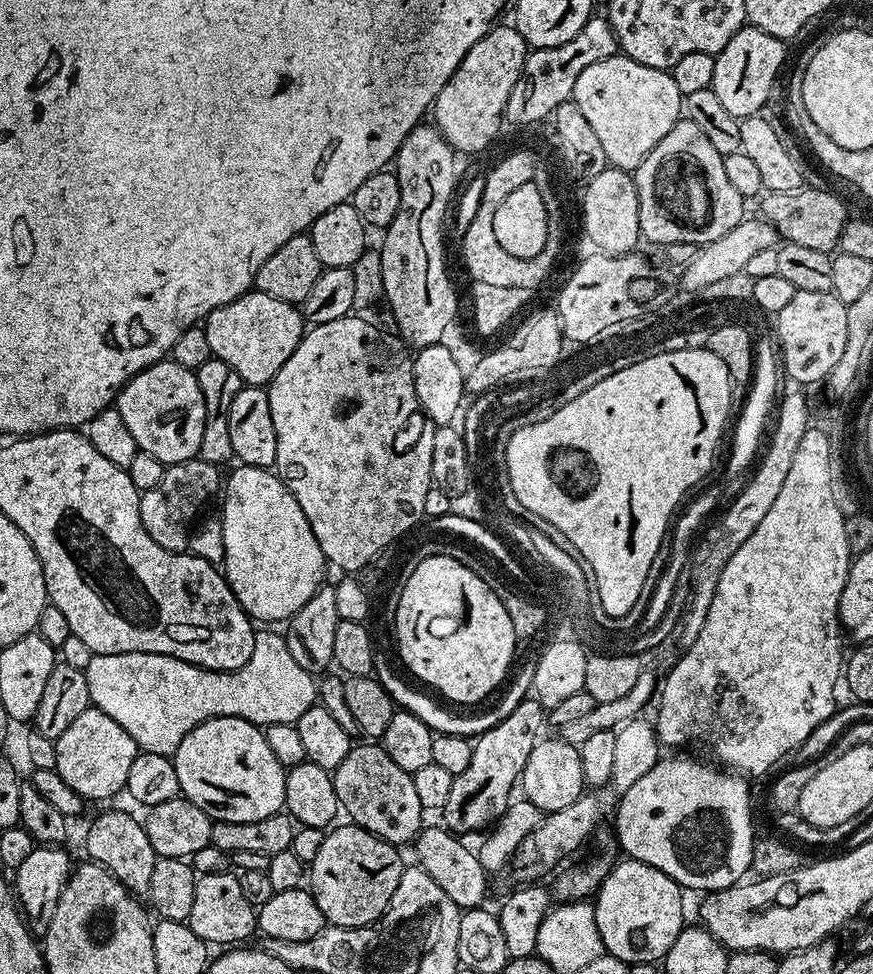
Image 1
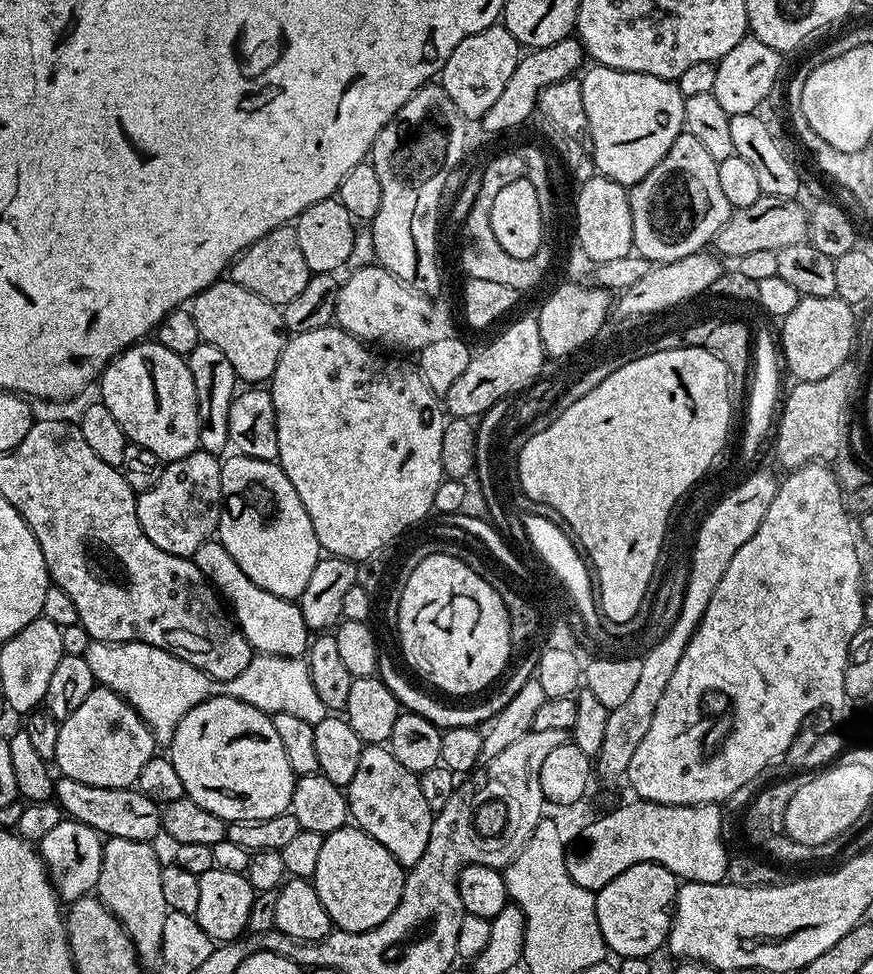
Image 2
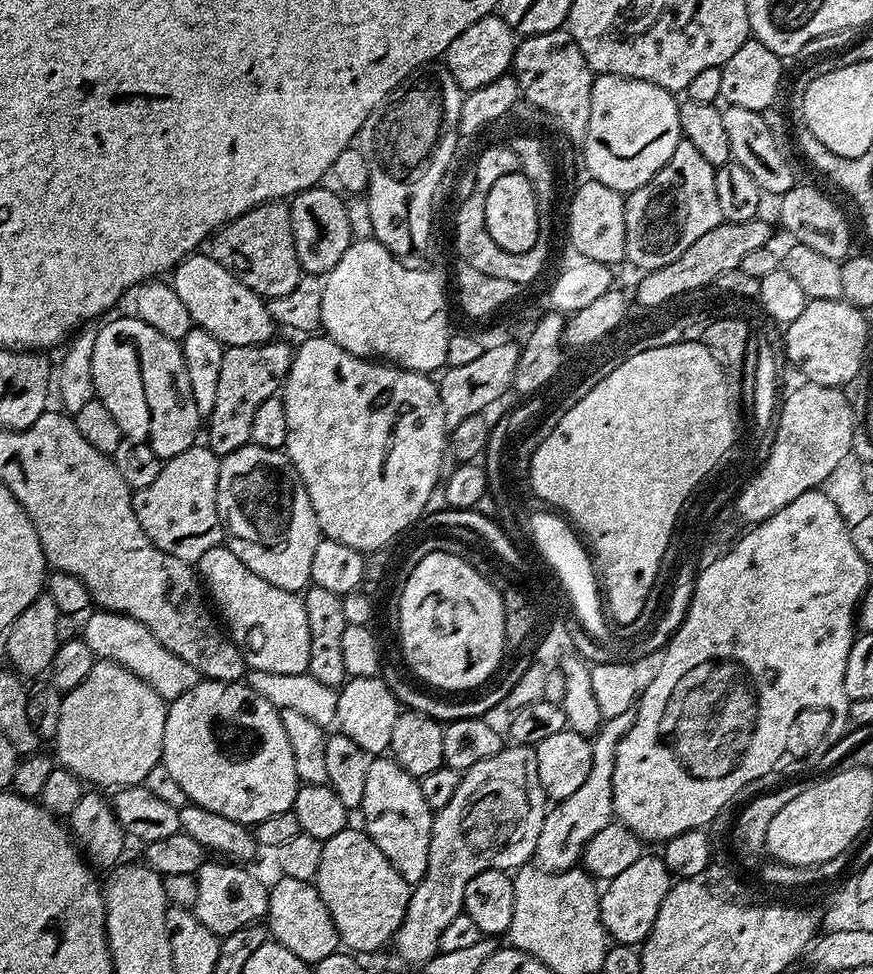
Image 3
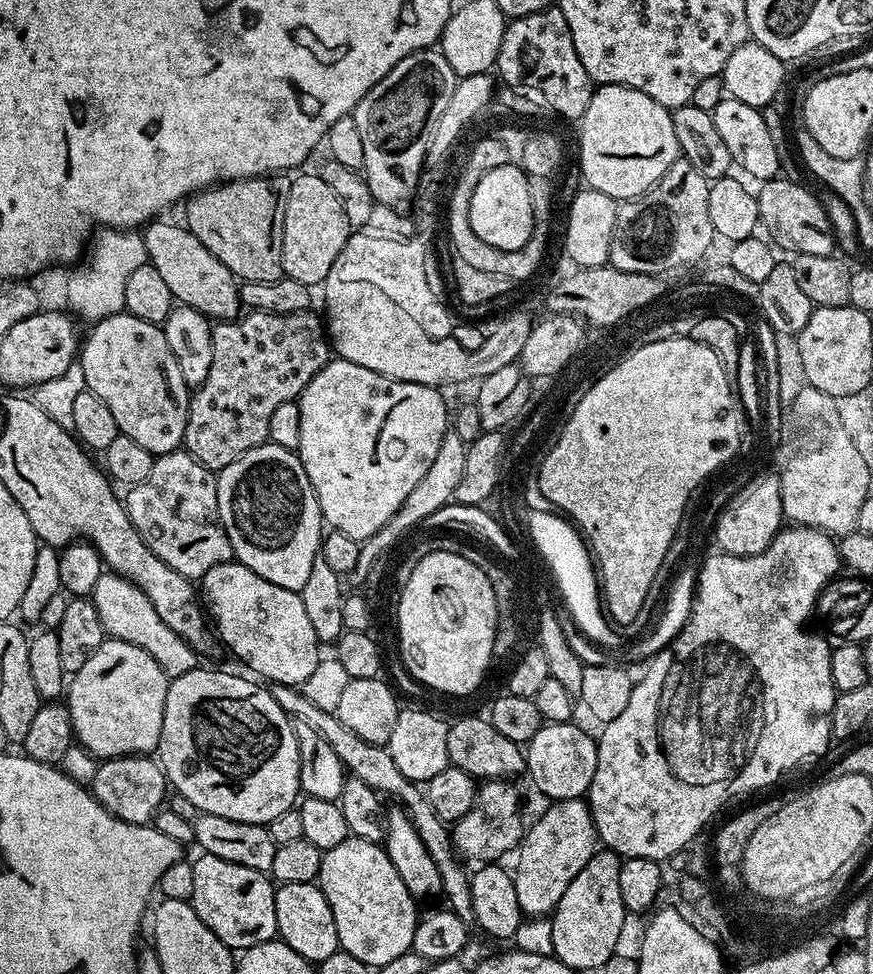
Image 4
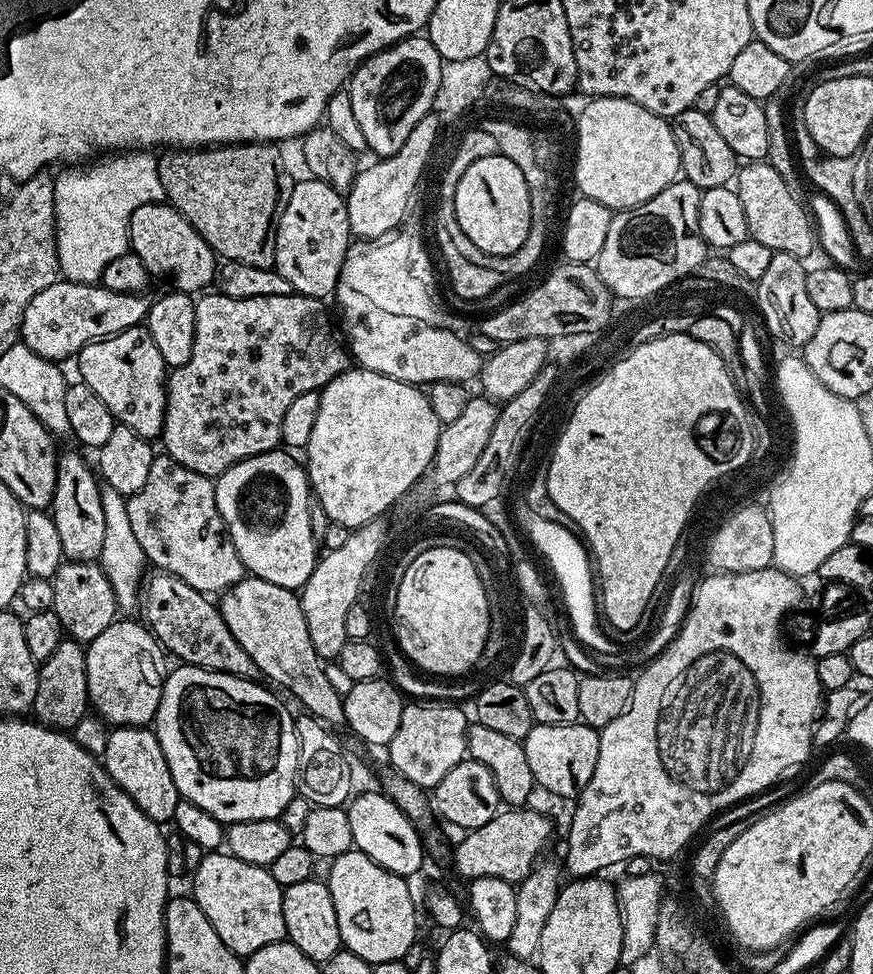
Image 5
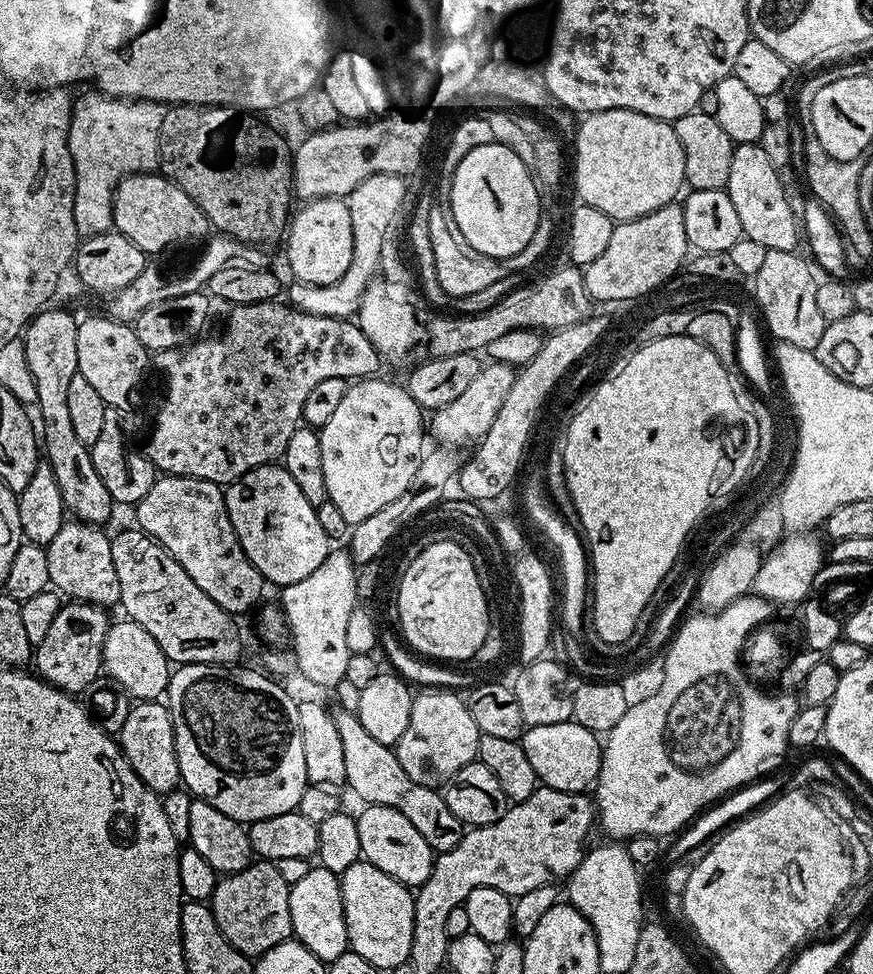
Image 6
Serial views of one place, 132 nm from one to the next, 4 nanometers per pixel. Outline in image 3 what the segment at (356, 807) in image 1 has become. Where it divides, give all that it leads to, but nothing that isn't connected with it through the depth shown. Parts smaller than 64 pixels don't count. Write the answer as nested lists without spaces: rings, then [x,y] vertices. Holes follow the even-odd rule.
[[[380,754],[369,759],[366,770],[366,787],[362,793],[359,811],[364,812],[363,831],[382,850],[382,854],[398,870],[410,886],[415,886],[426,874],[430,862],[433,811],[422,798],[419,779],[411,776],[394,758]]]

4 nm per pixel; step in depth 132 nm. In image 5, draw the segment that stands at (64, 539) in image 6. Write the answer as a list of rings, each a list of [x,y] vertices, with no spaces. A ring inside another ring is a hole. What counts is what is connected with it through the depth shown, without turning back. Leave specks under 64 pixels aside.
[[[65,559],[51,578],[54,586],[54,602],[52,612],[58,614],[65,633],[71,639],[79,640],[81,644],[87,645],[106,626],[113,624],[118,619],[118,605],[116,595],[110,586],[110,578],[104,573],[99,563],[91,560],[69,560]]]

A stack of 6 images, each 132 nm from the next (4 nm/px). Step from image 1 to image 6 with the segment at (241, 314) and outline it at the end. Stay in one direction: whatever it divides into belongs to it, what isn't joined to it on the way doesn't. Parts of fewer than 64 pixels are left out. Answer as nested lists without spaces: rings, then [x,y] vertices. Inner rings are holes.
[[[151,172],[127,176],[116,187],[112,194],[112,223],[115,231],[130,238],[130,242],[146,254],[160,252],[171,244],[196,240],[199,236],[207,237],[210,232],[206,214],[202,214],[194,198],[190,198],[190,194],[186,194],[186,190],[179,188],[173,180]]]

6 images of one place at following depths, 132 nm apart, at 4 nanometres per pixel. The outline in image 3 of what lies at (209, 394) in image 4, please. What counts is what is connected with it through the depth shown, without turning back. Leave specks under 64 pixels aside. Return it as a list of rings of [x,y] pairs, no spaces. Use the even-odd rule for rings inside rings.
[[[273,338],[267,344],[255,344],[254,346],[225,347],[222,354],[222,370],[218,373],[218,394],[214,398],[214,410],[206,418],[206,432],[208,428],[207,448],[215,456],[221,458],[234,454],[242,446],[246,446],[252,439],[250,426],[254,422],[254,414],[266,398],[277,395],[284,387],[284,380],[292,365],[293,345],[283,344],[280,338]]]

